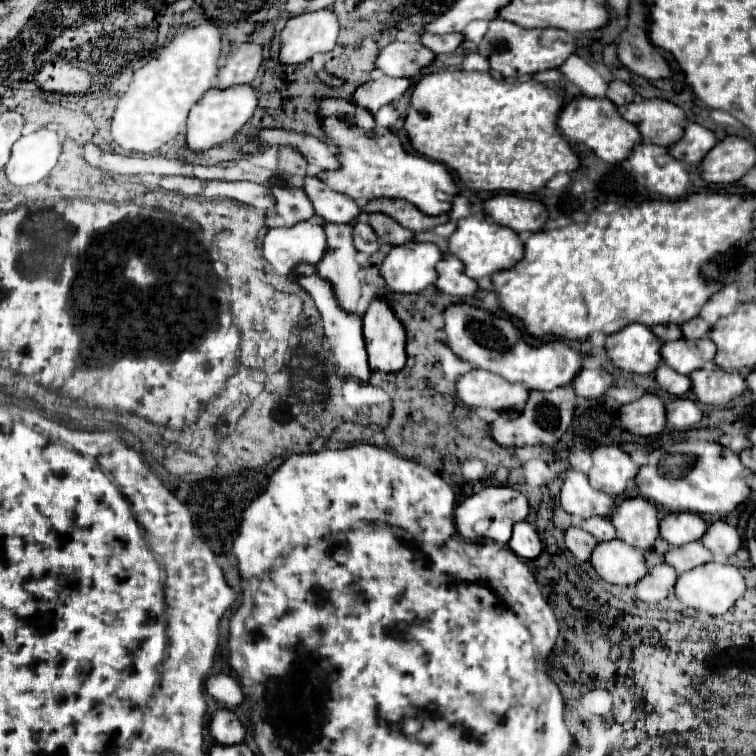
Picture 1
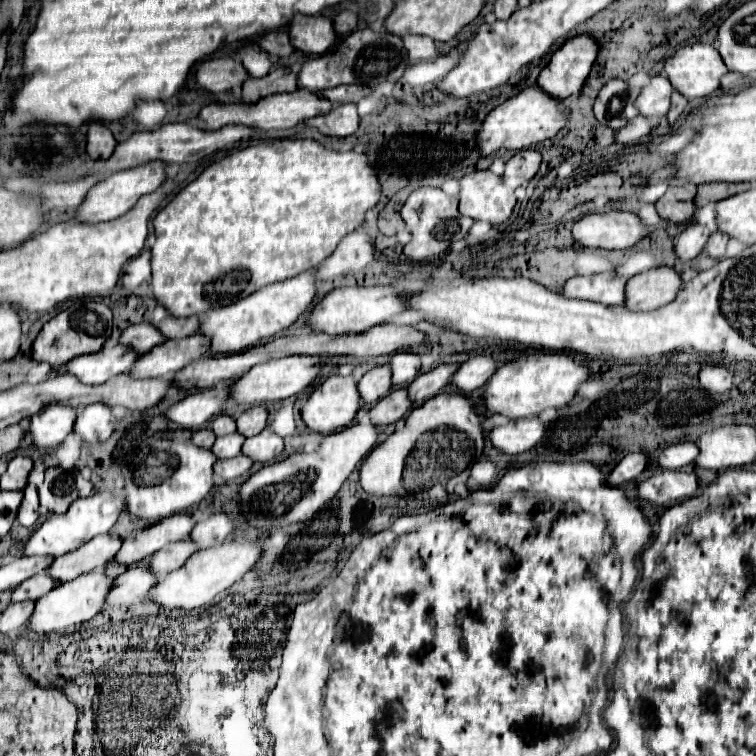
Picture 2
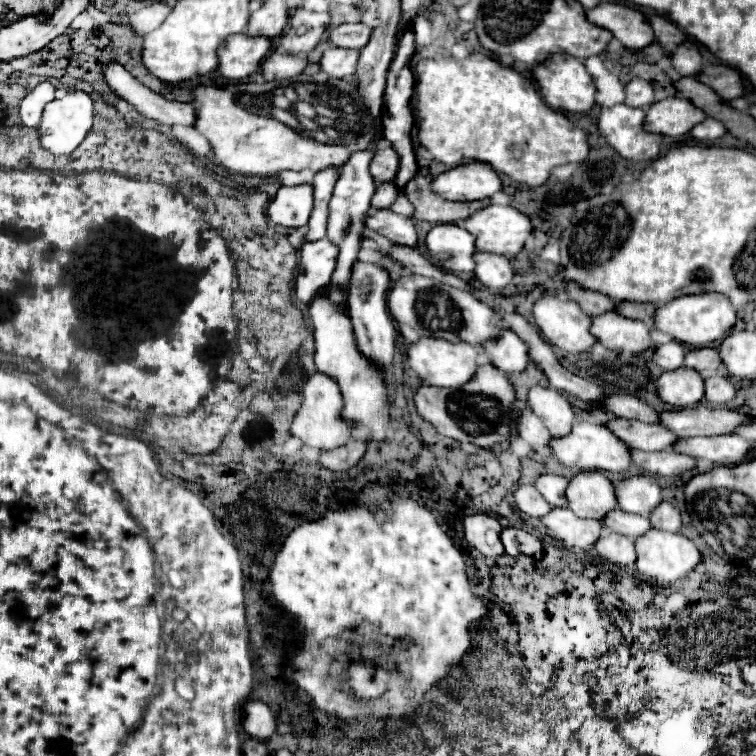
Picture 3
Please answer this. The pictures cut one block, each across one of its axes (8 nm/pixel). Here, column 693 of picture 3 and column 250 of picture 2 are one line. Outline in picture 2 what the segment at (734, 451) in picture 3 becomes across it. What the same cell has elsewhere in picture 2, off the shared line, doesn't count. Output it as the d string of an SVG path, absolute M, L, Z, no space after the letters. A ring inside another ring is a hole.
M264 428L264 432L246 438L242 446L242 454L250 456L254 462L270 462L276 460L284 452L284 438L272 432L272 428Z

